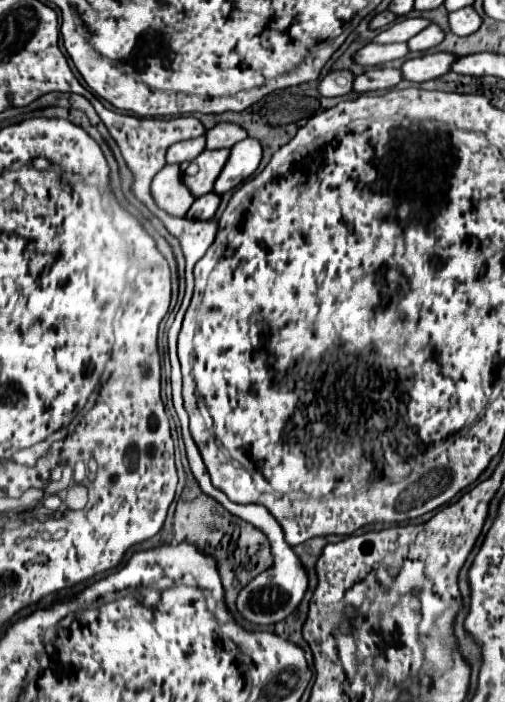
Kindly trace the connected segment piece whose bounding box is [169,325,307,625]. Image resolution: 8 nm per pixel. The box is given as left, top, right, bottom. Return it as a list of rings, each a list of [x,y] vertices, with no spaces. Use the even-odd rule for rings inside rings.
[[[171,325],[171,329],[169,329],[171,387],[173,387],[173,405],[175,405],[175,411],[179,417],[179,421],[181,421],[181,435],[183,435],[183,441],[185,441],[189,467],[191,467],[191,471],[193,471],[193,475],[195,475],[195,479],[197,479],[197,483],[199,483],[199,487],[201,487],[203,493],[207,493],[209,497],[215,497],[229,513],[235,513],[237,517],[241,517],[243,521],[255,525],[257,529],[261,529],[261,531],[267,535],[267,539],[269,539],[269,543],[271,543],[271,553],[273,553],[273,567],[267,569],[267,571],[263,571],[263,573],[259,573],[255,579],[251,579],[251,583],[249,583],[247,587],[243,587],[243,589],[239,591],[239,597],[237,597],[237,601],[235,601],[235,609],[237,609],[237,613],[239,613],[243,619],[247,619],[247,621],[253,623],[253,625],[273,625],[273,623],[277,623],[277,621],[283,621],[283,619],[299,605],[299,601],[303,599],[305,589],[307,589],[307,575],[305,575],[305,569],[303,569],[301,561],[299,561],[297,555],[293,553],[293,549],[287,545],[287,541],[283,541],[283,531],[281,531],[281,527],[277,525],[275,517],[271,517],[271,513],[269,513],[263,505],[253,505],[253,503],[249,503],[249,505],[239,505],[239,503],[233,503],[233,501],[227,499],[227,495],[225,495],[223,491],[219,491],[219,489],[215,489],[215,487],[211,485],[209,473],[207,473],[207,469],[205,469],[205,465],[203,465],[203,459],[201,459],[201,455],[199,455],[199,449],[197,449],[197,445],[195,445],[195,441],[193,441],[193,437],[191,437],[189,416],[183,405],[183,397],[181,397],[181,365],[179,365],[179,359],[177,359],[177,335],[179,335],[179,329],[181,329],[181,325]]]

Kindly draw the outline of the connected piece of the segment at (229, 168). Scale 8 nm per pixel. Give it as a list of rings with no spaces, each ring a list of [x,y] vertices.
[[[247,137],[237,145],[233,145],[225,167],[213,185],[213,193],[223,195],[225,191],[243,183],[247,177],[255,173],[255,169],[259,167],[259,161],[261,161],[261,145],[257,139]]]

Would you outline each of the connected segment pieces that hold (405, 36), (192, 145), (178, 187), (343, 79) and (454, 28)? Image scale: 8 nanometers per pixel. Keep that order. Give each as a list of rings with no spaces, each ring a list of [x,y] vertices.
[[[403,19],[393,23],[389,29],[381,31],[373,43],[401,43],[401,41],[409,41],[413,35],[417,35],[421,29],[425,29],[427,25],[431,25],[429,19]]]
[[[197,137],[197,139],[187,139],[181,143],[175,143],[167,149],[167,163],[185,163],[185,161],[193,161],[201,151],[205,149],[205,137]]]
[[[165,165],[151,181],[151,195],[159,209],[167,211],[173,217],[183,217],[195,197],[191,197],[189,189],[181,183],[179,165]]]
[[[331,71],[331,73],[327,73],[327,75],[319,81],[317,91],[319,91],[319,95],[323,95],[323,97],[347,95],[347,93],[351,91],[351,81],[353,81],[351,71]]]
[[[465,7],[465,9],[449,13],[449,29],[451,29],[451,33],[455,33],[459,37],[475,33],[479,29],[479,25],[481,25],[481,17],[473,11],[473,7]]]

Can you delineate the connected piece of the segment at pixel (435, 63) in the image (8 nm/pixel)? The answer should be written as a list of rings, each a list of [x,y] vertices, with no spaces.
[[[429,53],[423,57],[415,57],[415,59],[407,59],[401,65],[401,75],[407,81],[429,81],[435,77],[441,77],[445,73],[449,73],[451,61],[455,61],[457,57],[451,57],[449,53]]]

